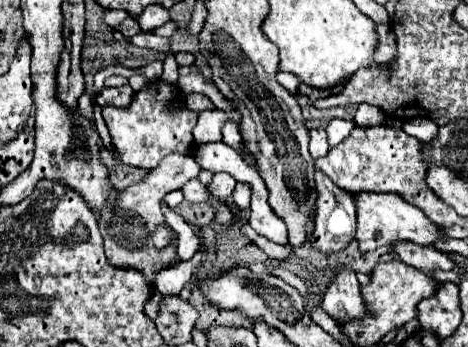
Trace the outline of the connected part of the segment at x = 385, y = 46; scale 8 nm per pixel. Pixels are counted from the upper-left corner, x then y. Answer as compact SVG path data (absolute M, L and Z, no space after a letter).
M387 23L377 25L377 35L379 35L379 51L375 53L375 63L393 63L397 55L397 37L393 29Z

